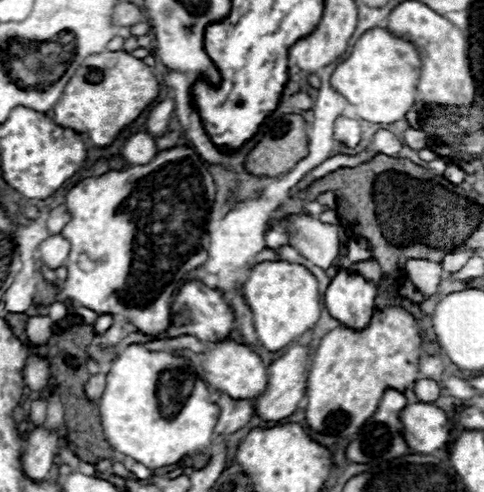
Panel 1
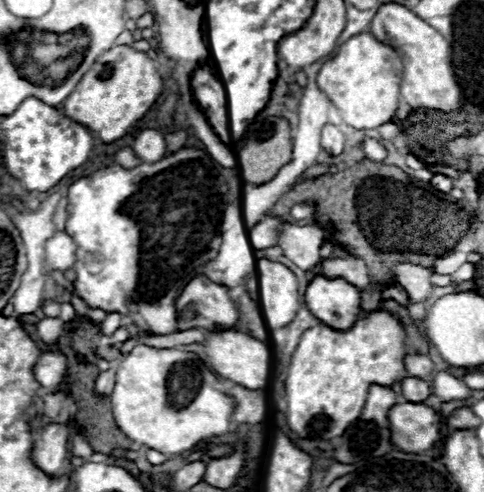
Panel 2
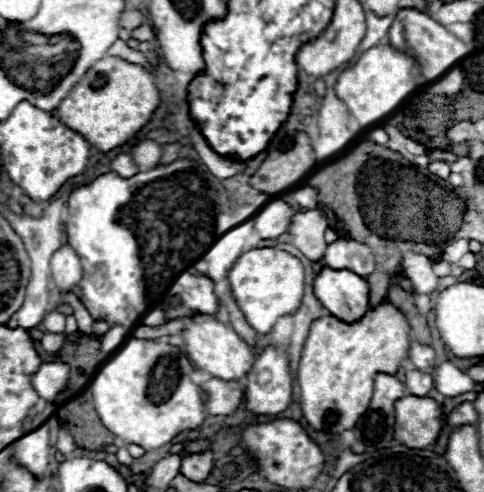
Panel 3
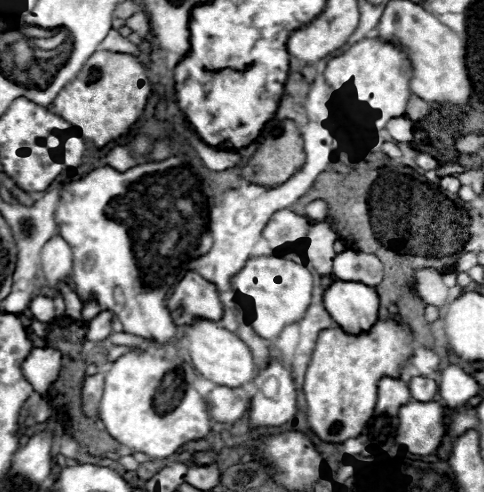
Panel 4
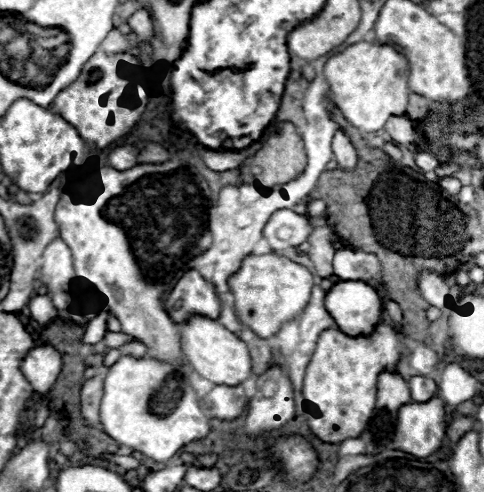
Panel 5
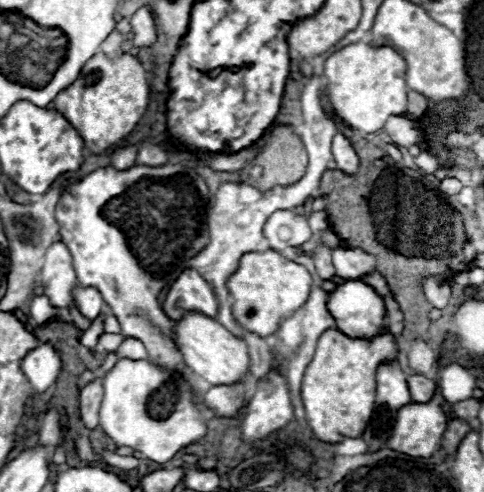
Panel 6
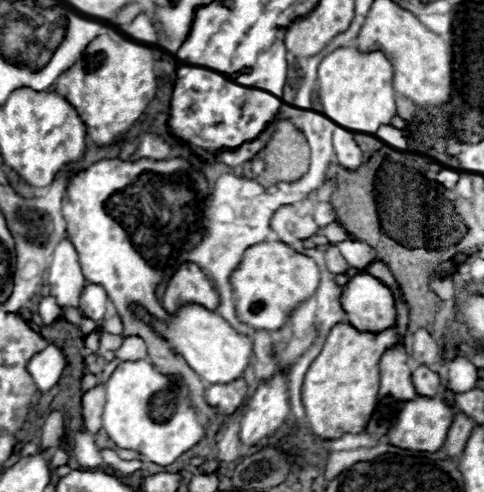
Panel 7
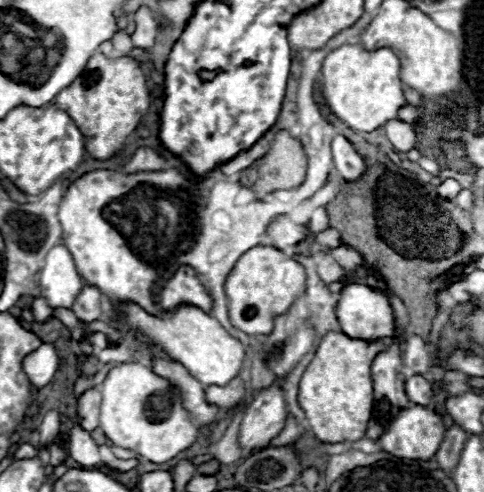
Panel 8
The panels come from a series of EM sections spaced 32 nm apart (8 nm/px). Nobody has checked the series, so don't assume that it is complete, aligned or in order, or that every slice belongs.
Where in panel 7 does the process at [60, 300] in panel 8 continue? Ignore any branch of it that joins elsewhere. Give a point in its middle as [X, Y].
[66, 281]

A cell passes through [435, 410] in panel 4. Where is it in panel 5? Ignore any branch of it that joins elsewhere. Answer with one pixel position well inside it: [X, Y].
[420, 430]

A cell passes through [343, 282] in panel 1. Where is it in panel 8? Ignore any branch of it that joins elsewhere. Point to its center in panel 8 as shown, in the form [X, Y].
[366, 314]

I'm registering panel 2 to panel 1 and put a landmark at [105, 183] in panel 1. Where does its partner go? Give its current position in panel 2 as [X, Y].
[112, 177]

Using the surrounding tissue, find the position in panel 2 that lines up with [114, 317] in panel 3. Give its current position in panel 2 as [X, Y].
[110, 304]

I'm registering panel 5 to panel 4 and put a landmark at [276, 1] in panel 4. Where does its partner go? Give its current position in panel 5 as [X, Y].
[276, 1]

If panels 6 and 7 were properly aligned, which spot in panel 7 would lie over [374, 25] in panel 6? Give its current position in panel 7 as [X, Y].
[365, 28]

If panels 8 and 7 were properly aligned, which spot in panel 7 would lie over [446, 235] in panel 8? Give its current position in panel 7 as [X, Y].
[446, 226]

